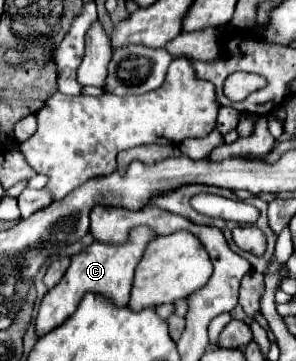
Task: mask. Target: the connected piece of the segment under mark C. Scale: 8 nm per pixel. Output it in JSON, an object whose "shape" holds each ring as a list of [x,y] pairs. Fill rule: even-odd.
{"shape":[[[137,227],[131,231],[131,241],[125,245],[103,245],[103,243],[91,243],[87,249],[71,257],[71,265],[63,279],[47,291],[39,305],[39,313],[35,319],[35,333],[37,337],[47,335],[55,327],[63,325],[75,311],[77,305],[81,303],[85,293],[95,293],[105,299],[109,299],[117,307],[125,307],[129,301],[129,291],[133,285],[133,271],[135,265],[139,263],[145,245],[153,239],[155,235],[147,227]]]}

